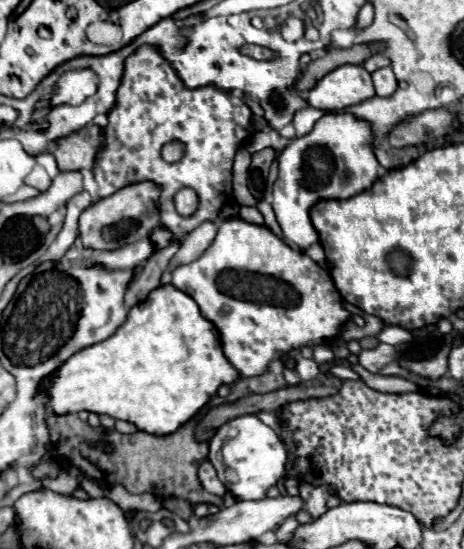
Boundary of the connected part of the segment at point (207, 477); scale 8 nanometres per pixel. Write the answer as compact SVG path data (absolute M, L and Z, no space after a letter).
M204 461L198 469L198 477L200 477L200 483L202 487L208 491L208 493L214 493L214 495L226 495L226 487L224 483L220 483L218 475L216 475L216 469L212 467L210 461Z

